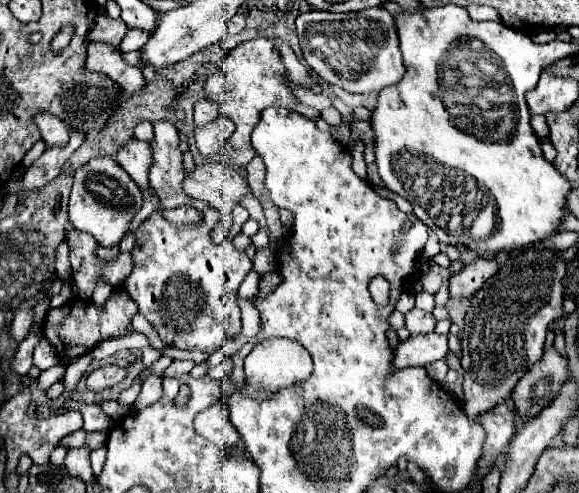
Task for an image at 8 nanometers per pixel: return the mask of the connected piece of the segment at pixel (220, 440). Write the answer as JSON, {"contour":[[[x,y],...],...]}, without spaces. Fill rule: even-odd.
{"contour":[[[222,400],[208,406],[206,410],[198,412],[194,418],[194,428],[200,436],[208,438],[222,450],[234,448],[238,444],[238,432],[234,432],[234,426],[230,420],[226,420],[226,412],[222,412]]]}

